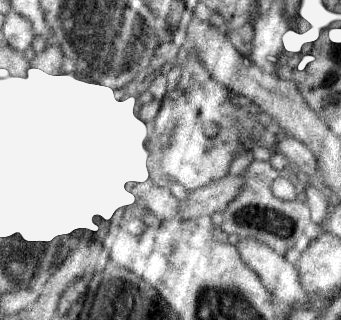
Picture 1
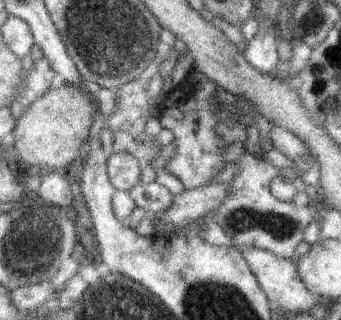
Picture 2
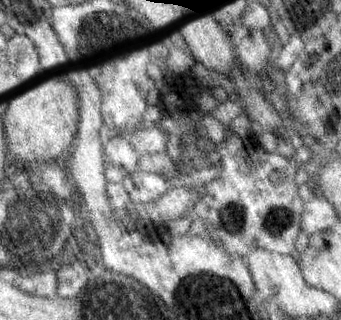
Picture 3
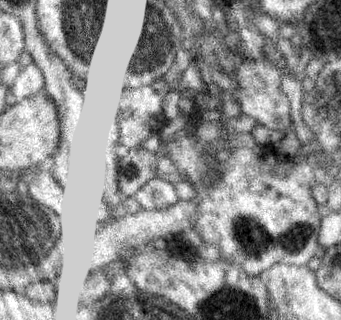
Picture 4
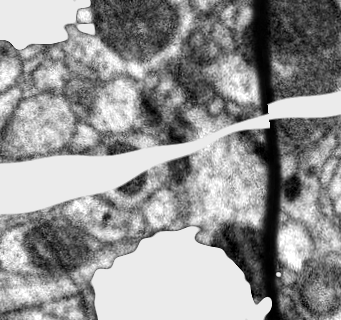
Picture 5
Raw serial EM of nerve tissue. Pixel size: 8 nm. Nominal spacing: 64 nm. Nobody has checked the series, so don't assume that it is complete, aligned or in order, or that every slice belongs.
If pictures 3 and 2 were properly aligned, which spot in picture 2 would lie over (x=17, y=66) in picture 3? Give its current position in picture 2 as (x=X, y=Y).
(x=10, y=49)

